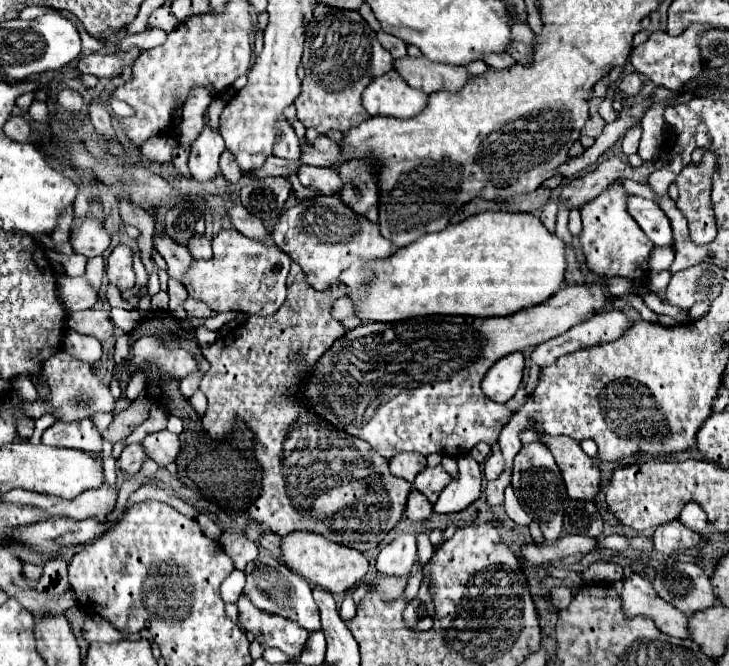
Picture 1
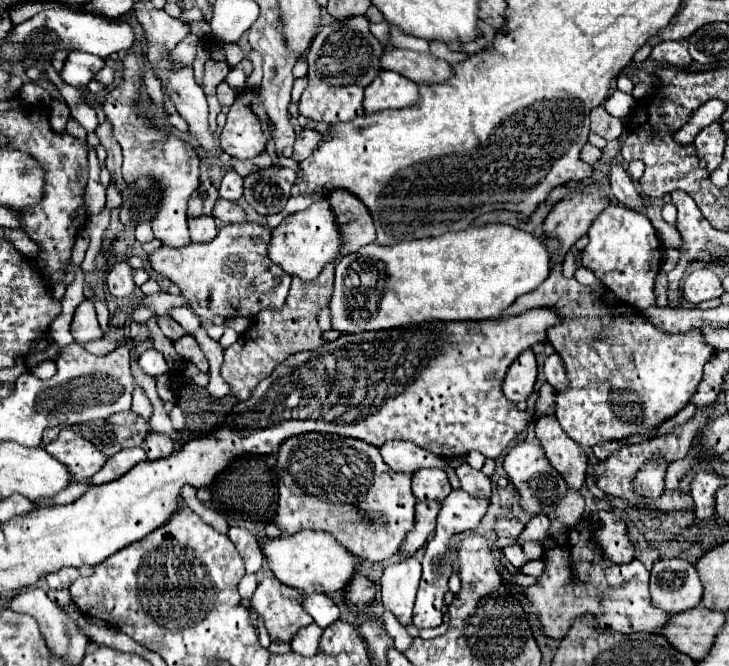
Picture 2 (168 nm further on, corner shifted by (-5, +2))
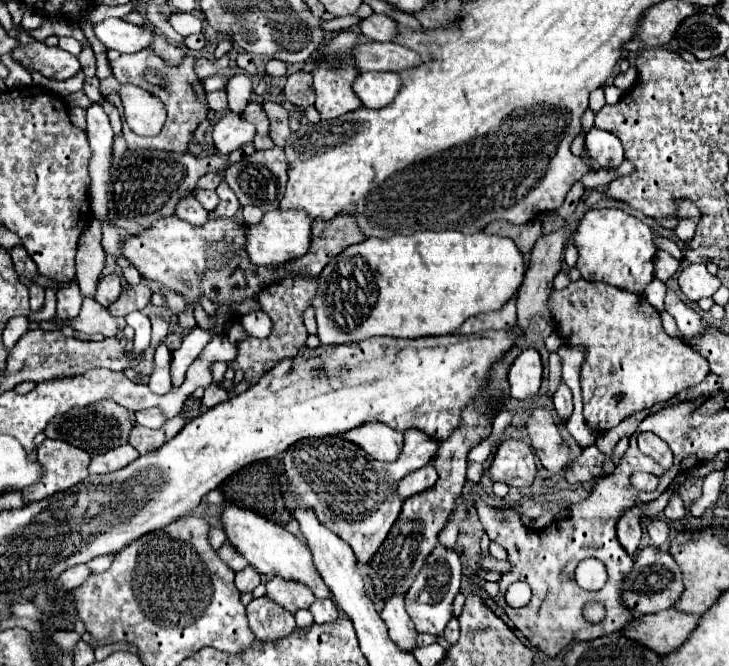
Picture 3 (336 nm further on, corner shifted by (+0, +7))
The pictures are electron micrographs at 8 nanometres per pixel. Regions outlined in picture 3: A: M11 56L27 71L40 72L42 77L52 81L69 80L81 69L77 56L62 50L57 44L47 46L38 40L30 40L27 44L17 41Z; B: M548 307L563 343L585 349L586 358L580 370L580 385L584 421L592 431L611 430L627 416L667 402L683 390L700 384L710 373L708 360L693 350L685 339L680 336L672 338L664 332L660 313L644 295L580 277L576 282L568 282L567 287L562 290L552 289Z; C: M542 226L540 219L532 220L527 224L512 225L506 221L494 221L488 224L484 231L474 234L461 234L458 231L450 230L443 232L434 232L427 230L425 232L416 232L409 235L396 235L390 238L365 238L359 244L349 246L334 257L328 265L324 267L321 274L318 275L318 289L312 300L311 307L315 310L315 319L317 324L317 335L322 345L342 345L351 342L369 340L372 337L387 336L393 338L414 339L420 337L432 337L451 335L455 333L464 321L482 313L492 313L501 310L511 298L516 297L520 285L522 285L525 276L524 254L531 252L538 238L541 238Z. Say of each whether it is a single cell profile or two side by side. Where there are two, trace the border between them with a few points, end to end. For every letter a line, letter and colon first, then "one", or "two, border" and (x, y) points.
A: one
B: one
C: two, border (482, 231), (508, 237), (523, 255)

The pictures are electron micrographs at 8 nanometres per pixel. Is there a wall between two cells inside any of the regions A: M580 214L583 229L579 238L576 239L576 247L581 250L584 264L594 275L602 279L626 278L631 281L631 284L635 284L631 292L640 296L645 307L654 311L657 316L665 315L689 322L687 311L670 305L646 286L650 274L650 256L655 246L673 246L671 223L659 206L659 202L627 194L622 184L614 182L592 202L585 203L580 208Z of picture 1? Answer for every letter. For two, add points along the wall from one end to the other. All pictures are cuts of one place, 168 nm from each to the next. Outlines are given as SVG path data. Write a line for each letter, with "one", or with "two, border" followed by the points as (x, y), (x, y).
A: two, border (627, 194), (625, 200), (626, 211), (654, 246)

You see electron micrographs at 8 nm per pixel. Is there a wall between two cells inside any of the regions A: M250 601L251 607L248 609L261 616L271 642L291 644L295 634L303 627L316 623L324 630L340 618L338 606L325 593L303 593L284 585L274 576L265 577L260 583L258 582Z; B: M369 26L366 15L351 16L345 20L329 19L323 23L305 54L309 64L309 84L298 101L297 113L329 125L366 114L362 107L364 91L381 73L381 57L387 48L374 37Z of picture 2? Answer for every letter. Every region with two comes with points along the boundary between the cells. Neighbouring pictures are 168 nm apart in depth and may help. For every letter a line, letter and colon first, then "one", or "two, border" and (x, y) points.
A: two, border (303, 593), (302, 608), (314, 622)
B: one

